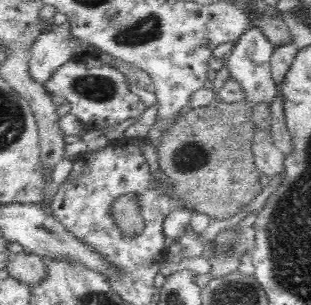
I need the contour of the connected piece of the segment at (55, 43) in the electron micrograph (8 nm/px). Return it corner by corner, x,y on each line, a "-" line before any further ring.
70,24
54,25
48,33
39,33
30,45
31,58
28,60
29,76
44,86
57,69
82,48
69,35

